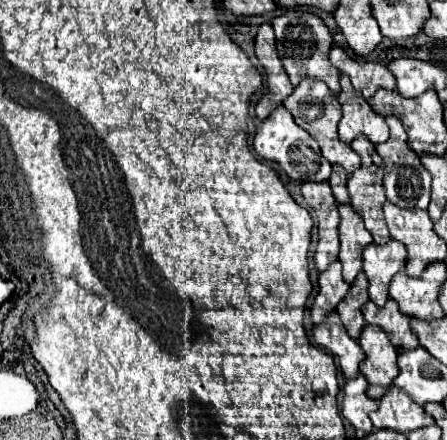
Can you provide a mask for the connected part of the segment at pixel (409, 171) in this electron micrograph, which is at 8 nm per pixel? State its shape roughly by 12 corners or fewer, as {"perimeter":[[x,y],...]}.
{"perimeter":[[386,118],[390,138],[376,146],[386,196],[426,210],[430,172],[410,150],[402,122]]}

